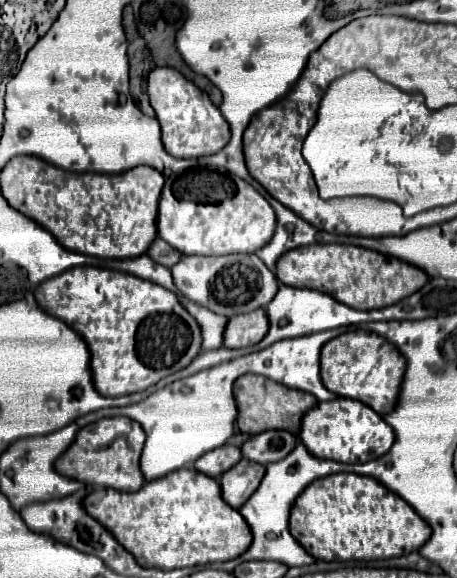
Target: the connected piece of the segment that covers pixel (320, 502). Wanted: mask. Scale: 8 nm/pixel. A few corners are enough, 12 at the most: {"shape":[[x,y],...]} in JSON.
{"shape":[[330,474],[294,502],[318,560],[420,550],[430,524],[376,478]]}

